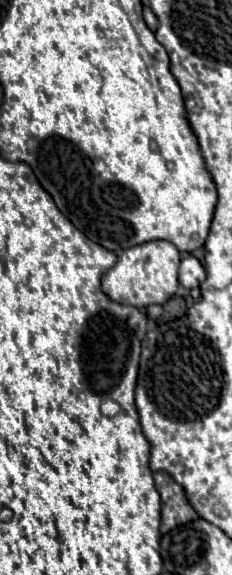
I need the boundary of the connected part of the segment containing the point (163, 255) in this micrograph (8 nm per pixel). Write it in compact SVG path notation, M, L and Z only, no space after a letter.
M147 241L141 245L129 247L121 255L117 255L117 263L103 273L101 289L115 303L131 305L137 309L149 307L153 303L163 305L177 293L179 261L181 261L181 253L169 241Z

